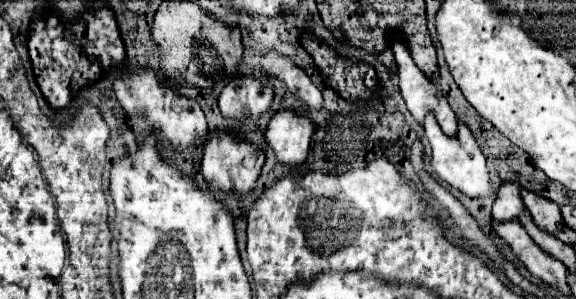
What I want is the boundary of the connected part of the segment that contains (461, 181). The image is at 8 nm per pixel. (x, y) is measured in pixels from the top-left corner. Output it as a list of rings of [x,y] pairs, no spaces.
[[[432,115],[426,117],[424,131],[426,131],[426,137],[428,137],[430,147],[432,147],[430,165],[432,165],[432,169],[440,181],[448,183],[450,187],[458,189],[460,193],[464,193],[468,197],[486,197],[486,195],[490,195],[490,175],[486,169],[486,157],[482,155],[482,151],[480,151],[478,143],[474,141],[470,129],[462,121],[458,125],[460,125],[458,135],[446,137],[442,133],[442,129],[436,125],[436,119]]]

